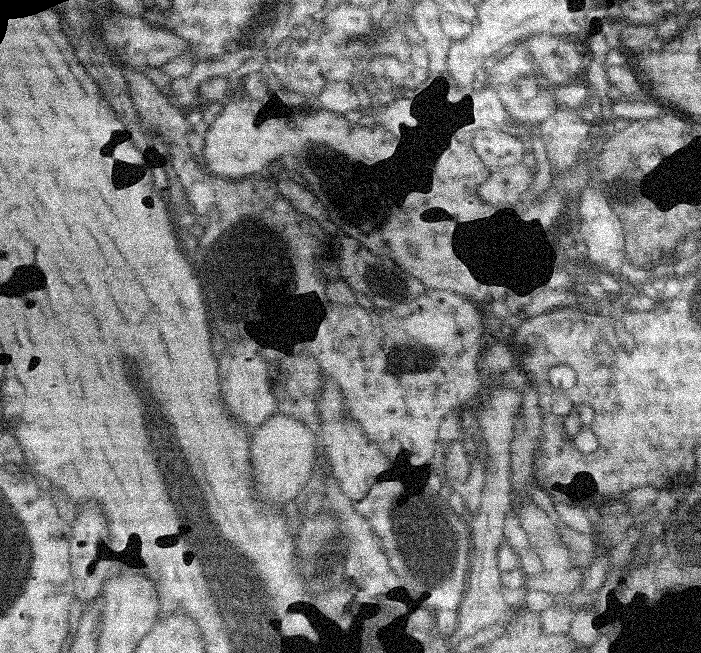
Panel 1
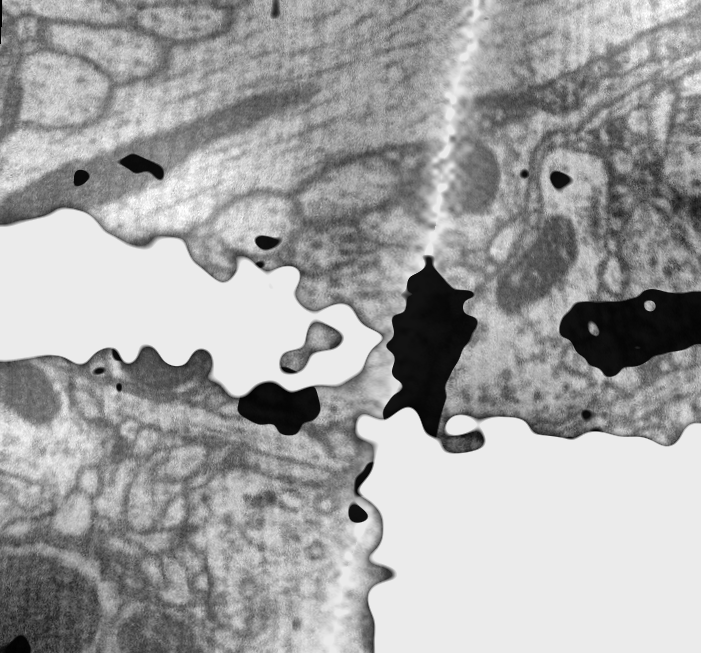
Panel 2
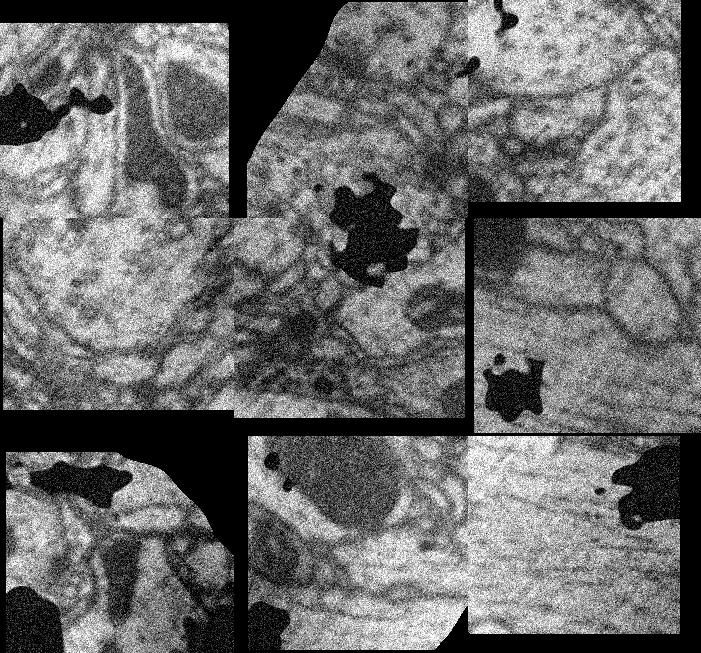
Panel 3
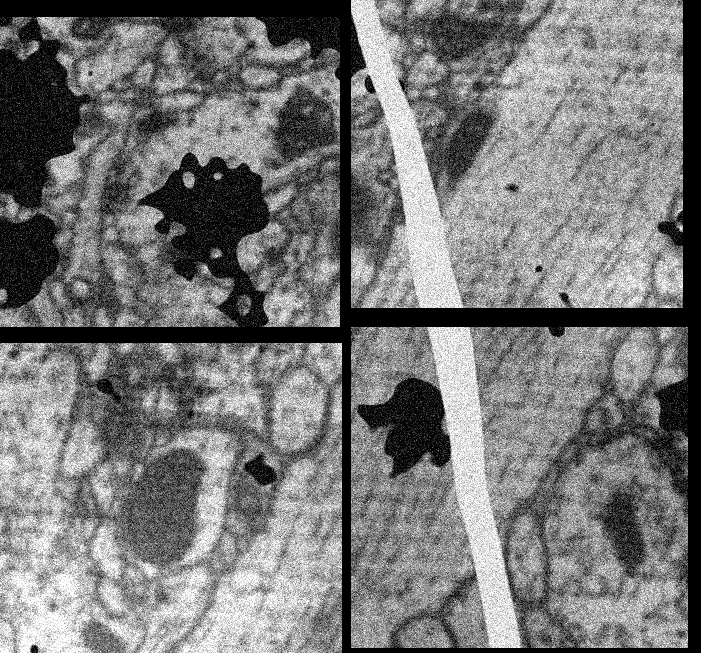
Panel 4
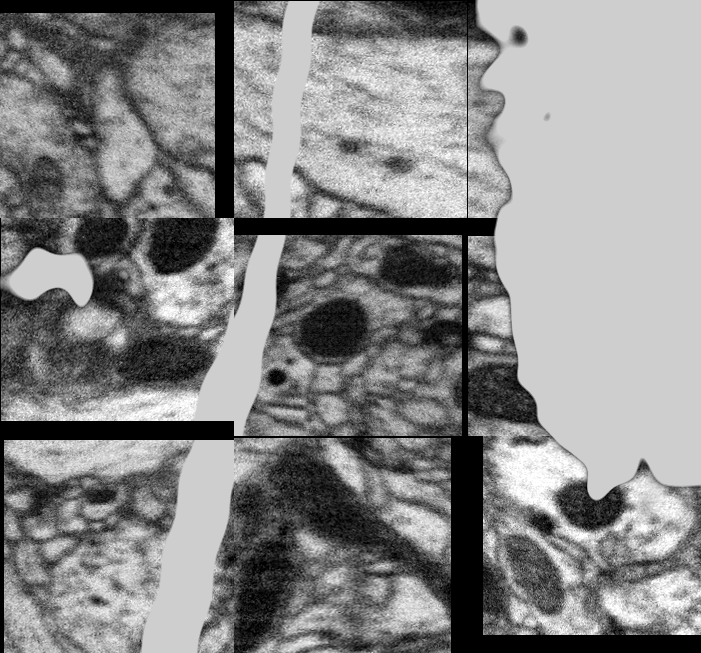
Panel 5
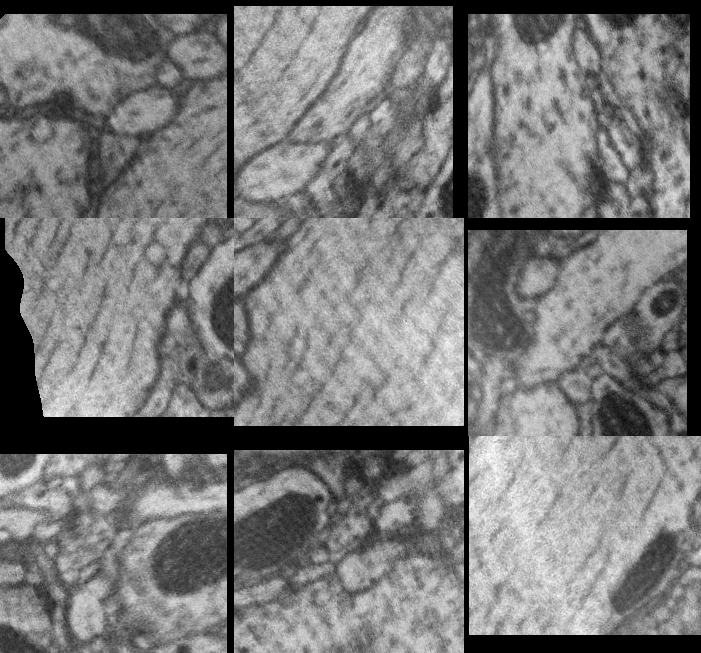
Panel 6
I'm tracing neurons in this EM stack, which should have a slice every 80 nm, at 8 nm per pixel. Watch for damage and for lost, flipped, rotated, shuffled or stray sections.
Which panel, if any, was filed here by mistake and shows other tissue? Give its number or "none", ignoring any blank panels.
5

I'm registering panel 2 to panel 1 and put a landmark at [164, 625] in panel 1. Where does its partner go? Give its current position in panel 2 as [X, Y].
[117, 95]

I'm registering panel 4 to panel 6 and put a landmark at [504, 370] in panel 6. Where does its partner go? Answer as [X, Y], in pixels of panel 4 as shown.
[419, 61]

